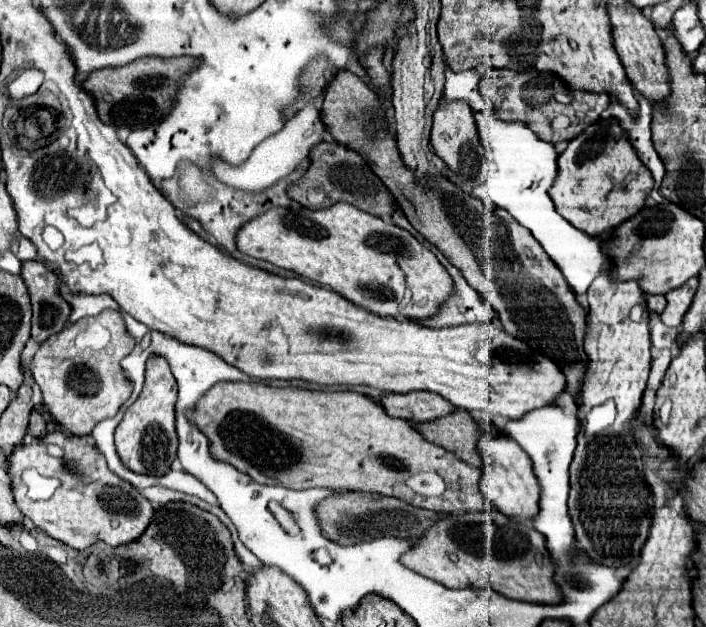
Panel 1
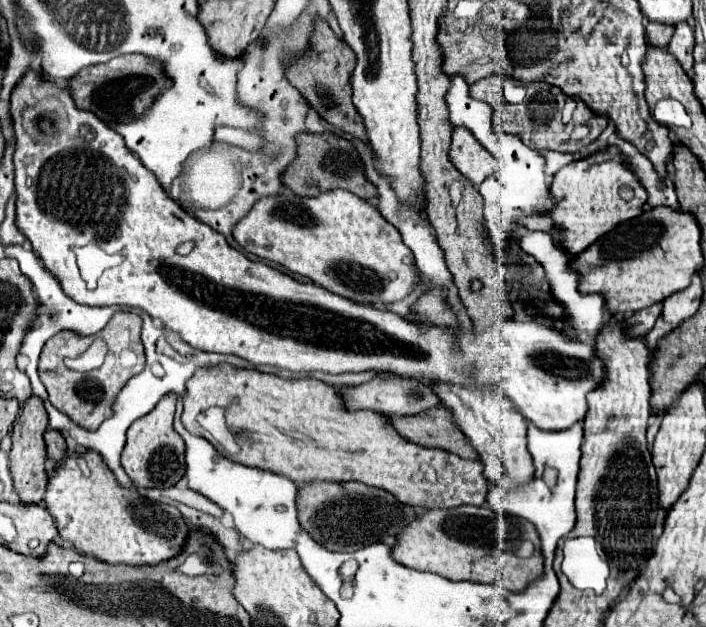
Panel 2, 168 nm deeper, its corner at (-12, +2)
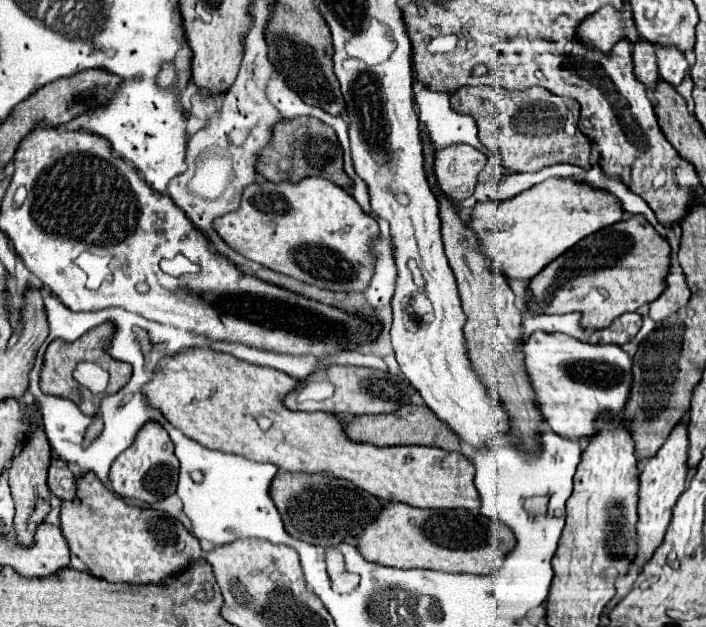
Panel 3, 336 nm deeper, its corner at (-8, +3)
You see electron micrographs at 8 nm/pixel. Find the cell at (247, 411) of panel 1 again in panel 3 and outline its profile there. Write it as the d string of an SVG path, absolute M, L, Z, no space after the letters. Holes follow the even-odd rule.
M204 347L188 349L176 357L166 357L160 365L160 373L156 373L154 381L144 387L144 395L176 429L208 449L240 455L258 463L272 463L286 473L326 473L336 479L342 477L382 501L400 501L424 509L468 509L472 513L480 509L482 497L474 487L474 465L462 453L448 453L438 447L376 447L352 441L346 435L346 423L334 413L286 409L284 397L298 387L300 381L282 371L258 367L228 353Z

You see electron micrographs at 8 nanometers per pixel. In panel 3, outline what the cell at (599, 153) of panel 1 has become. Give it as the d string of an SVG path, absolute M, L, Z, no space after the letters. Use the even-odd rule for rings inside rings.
M550 177L512 199L476 205L470 217L470 227L474 227L474 231L478 233L478 239L482 241L482 251L492 259L492 265L498 273L504 273L508 279L530 279L556 257L566 253L572 245L576 245L580 239L604 229L606 225L620 221L622 217L622 203L610 191L594 189L588 183L580 183L570 177Z

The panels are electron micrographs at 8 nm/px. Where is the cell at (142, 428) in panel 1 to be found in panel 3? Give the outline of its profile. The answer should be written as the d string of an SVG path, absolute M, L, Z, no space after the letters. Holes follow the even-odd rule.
M148 421L136 433L136 441L130 445L130 449L122 451L112 463L110 467L112 491L120 497L156 503L176 491L178 469L180 465L178 465L178 457L174 455L174 443L168 437L166 429L156 421Z

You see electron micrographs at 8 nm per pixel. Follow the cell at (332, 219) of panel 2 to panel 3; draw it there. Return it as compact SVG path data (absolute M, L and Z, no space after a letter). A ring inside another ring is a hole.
M306 177L300 183L262 183L250 185L244 189L244 197L238 211L232 211L214 221L214 229L218 235L240 255L262 263L268 269L284 273L288 277L300 279L308 285L316 285L320 289L342 291L342 293L364 293L372 275L376 257L372 253L374 243L380 237L380 229L374 217L366 215L356 199L344 191L342 187L334 185L328 179L320 177Z

